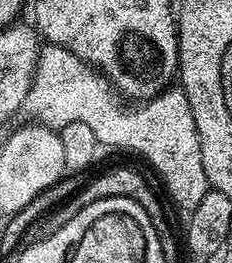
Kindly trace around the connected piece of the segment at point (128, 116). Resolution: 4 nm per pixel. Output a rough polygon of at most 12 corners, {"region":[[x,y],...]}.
{"region":[[65,47],[39,50],[22,112],[155,168],[172,203],[209,192],[182,88],[124,103]]}

